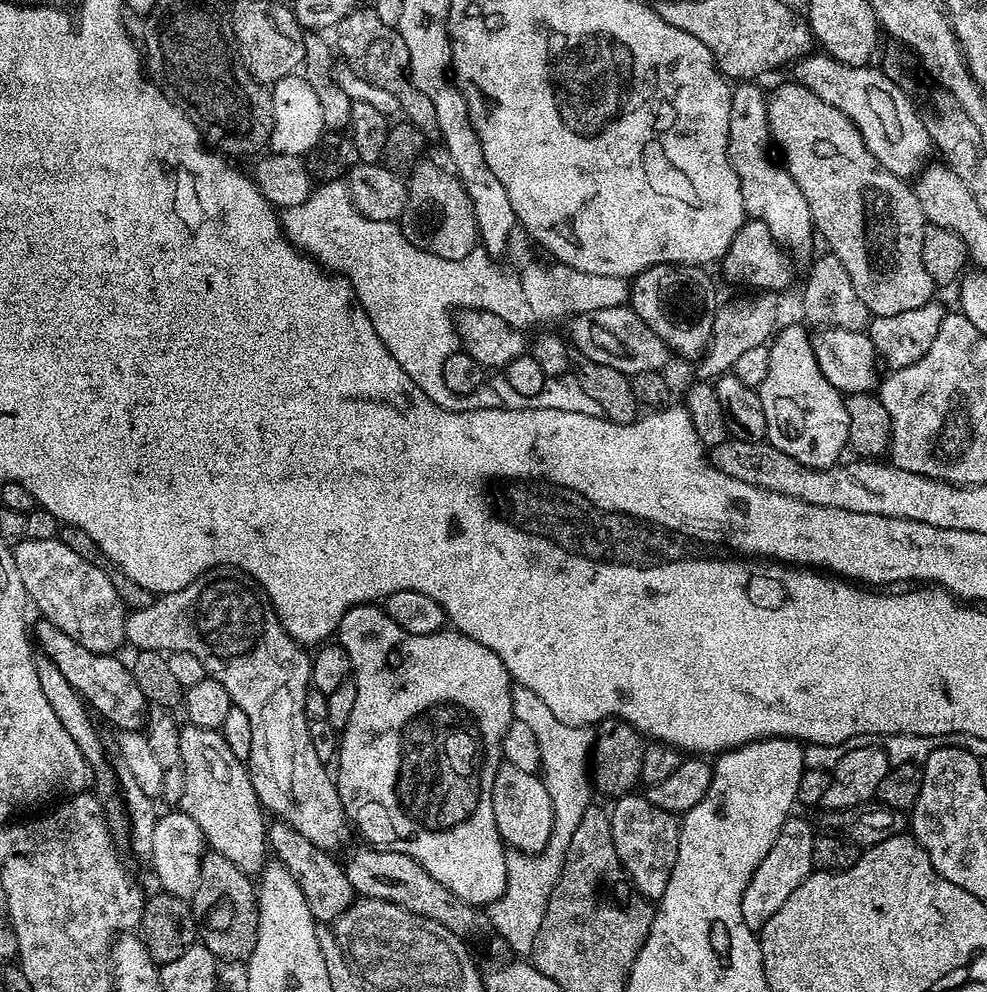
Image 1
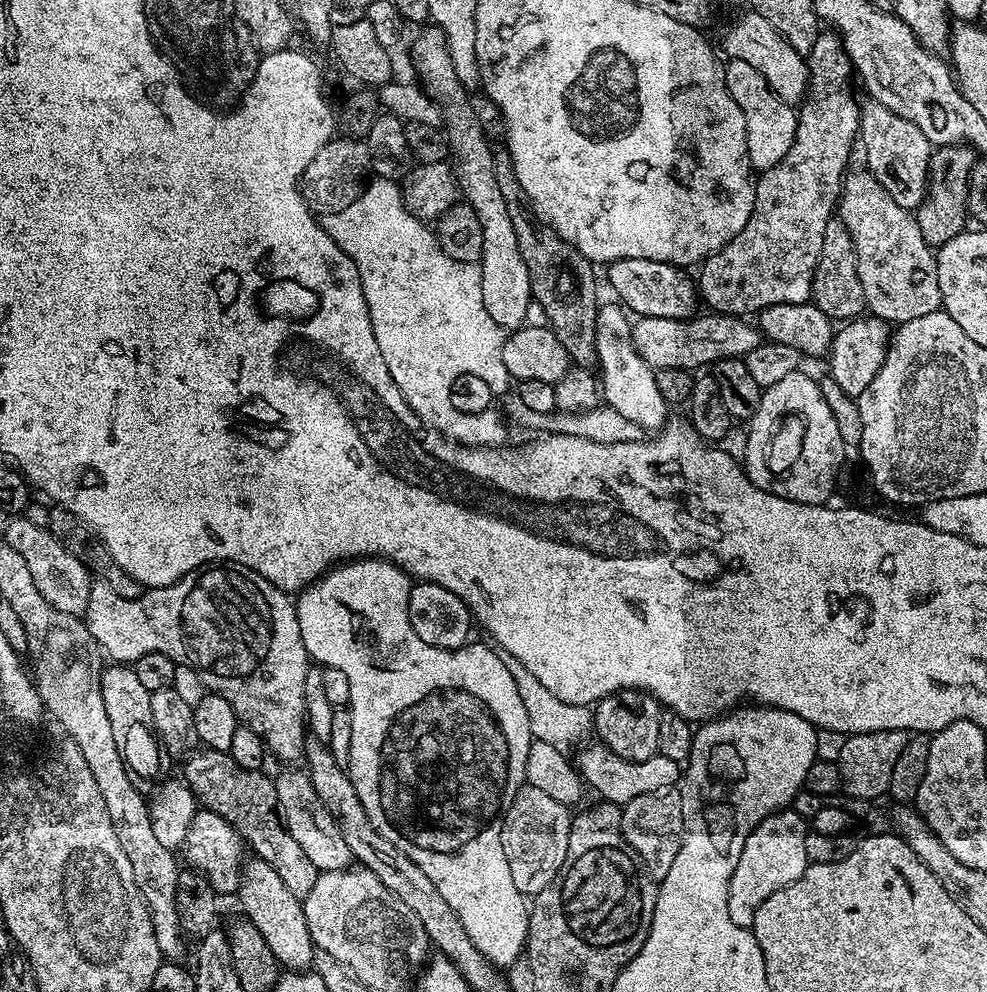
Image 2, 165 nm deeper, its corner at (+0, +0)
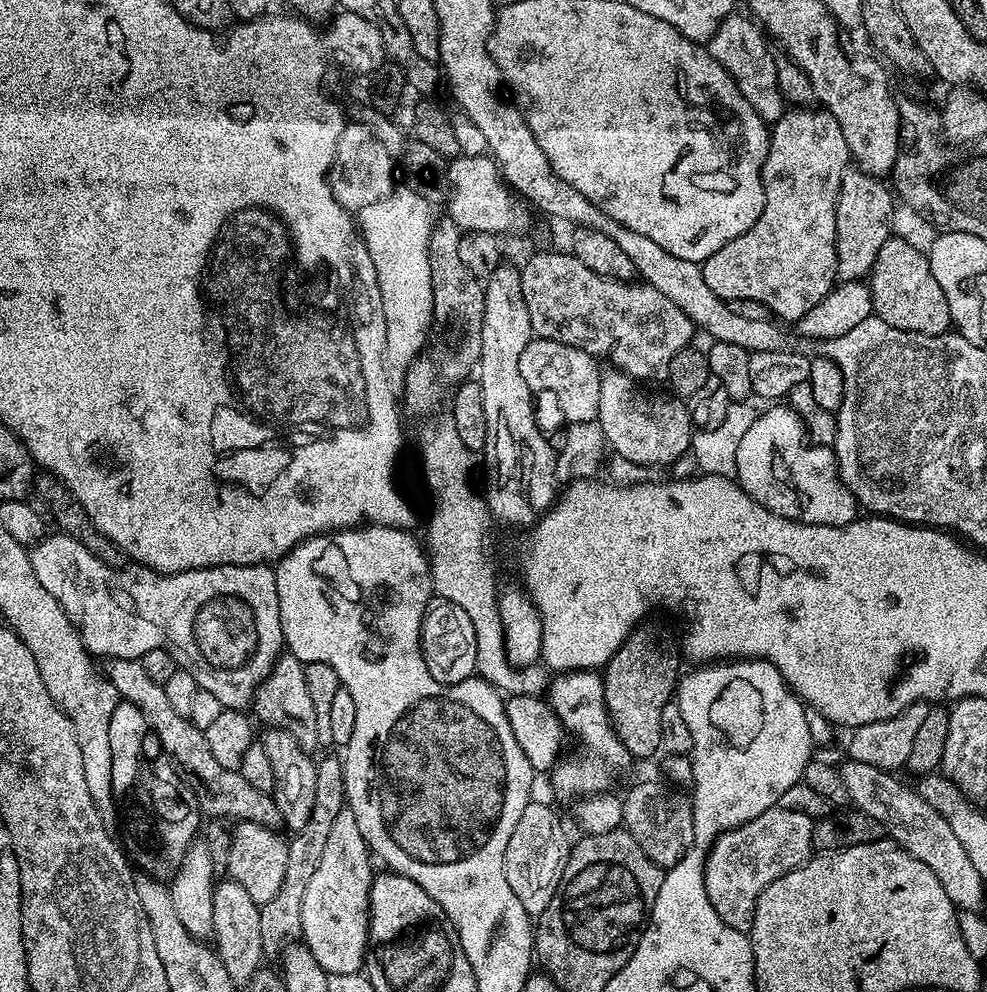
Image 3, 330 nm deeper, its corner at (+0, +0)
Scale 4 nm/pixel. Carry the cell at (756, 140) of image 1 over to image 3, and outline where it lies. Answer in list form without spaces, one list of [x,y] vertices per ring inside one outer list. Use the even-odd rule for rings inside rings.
[[[733,14],[726,17],[711,40],[707,41],[706,47],[708,53],[734,78],[738,90],[742,90],[742,98],[746,98],[746,102],[750,102],[750,106],[758,110],[765,122],[775,122],[781,120],[786,111],[786,101],[778,86],[776,56],[768,49],[769,37],[762,31],[759,23],[744,16]]]

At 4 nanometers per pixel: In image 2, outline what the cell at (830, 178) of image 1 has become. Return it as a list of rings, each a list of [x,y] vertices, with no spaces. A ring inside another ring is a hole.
[[[849,171],[838,201],[838,218],[850,230],[858,258],[867,311],[880,320],[899,326],[914,318],[941,311],[938,266],[933,245],[922,238],[915,215],[898,206],[871,172]]]

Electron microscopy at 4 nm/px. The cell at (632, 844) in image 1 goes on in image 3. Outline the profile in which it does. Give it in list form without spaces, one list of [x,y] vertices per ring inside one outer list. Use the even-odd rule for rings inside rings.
[[[644,780],[629,790],[628,796],[623,797],[624,801],[624,822],[623,827],[632,835],[634,842],[642,846],[642,854],[650,858],[662,870],[672,868],[688,853],[694,842],[694,814],[692,813],[692,801],[687,795],[684,796],[679,787],[671,783],[659,784],[656,780]]]

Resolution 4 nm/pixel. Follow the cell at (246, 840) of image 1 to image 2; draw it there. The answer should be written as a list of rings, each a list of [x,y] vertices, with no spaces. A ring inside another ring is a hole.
[[[255,858],[249,860],[238,889],[240,908],[244,911],[241,913],[247,920],[254,922],[254,926],[258,926],[258,934],[262,934],[262,938],[266,938],[266,946],[274,950],[274,958],[281,969],[311,969],[317,947],[312,943],[310,930],[306,926],[302,901],[290,894],[290,890],[286,890],[286,885],[270,867],[270,862],[262,862]]]

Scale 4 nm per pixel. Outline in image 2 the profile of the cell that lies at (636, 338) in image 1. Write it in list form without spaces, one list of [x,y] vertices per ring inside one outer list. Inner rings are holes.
[[[697,314],[690,320],[641,316],[632,326],[634,350],[653,370],[658,368],[704,370],[717,360],[748,356],[750,350],[761,344],[762,333],[755,323],[747,324],[749,322],[747,319],[738,316],[707,315]]]

